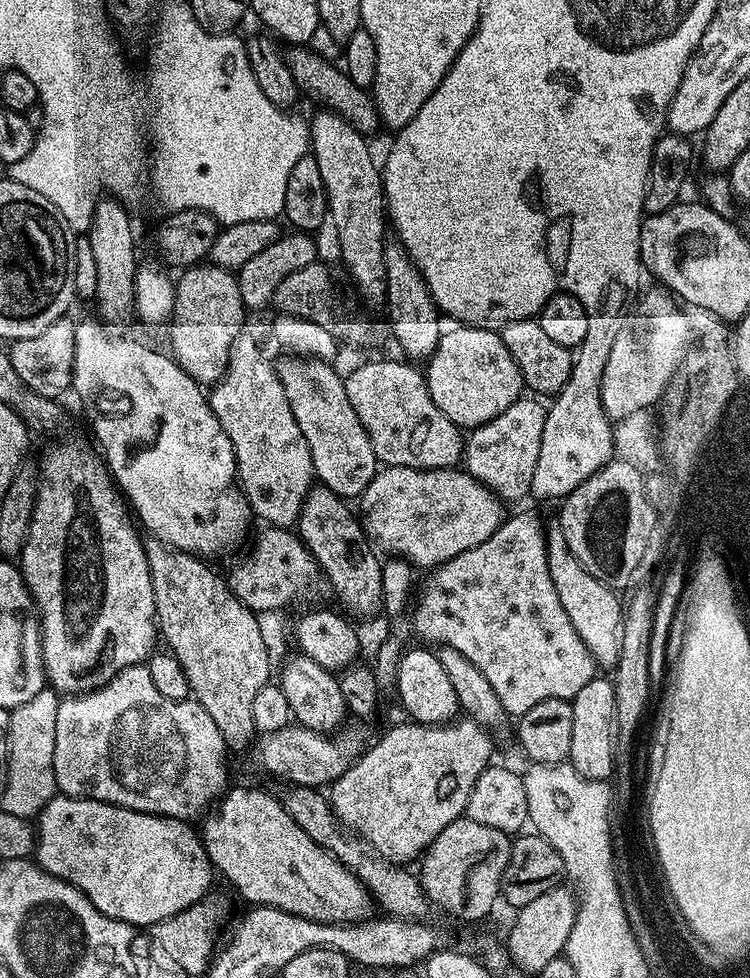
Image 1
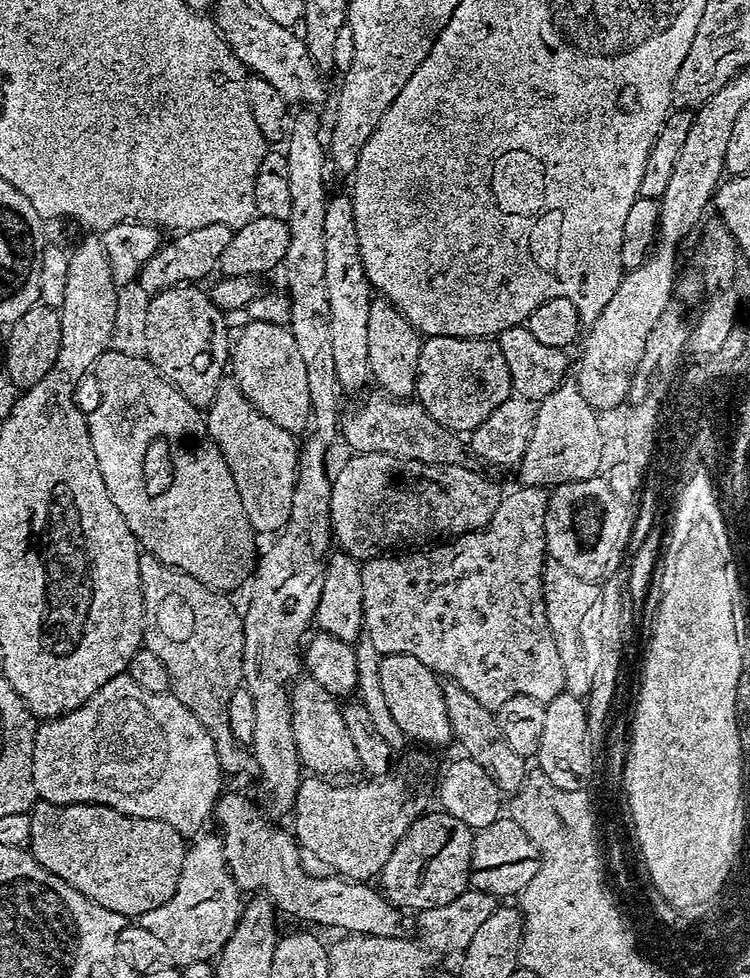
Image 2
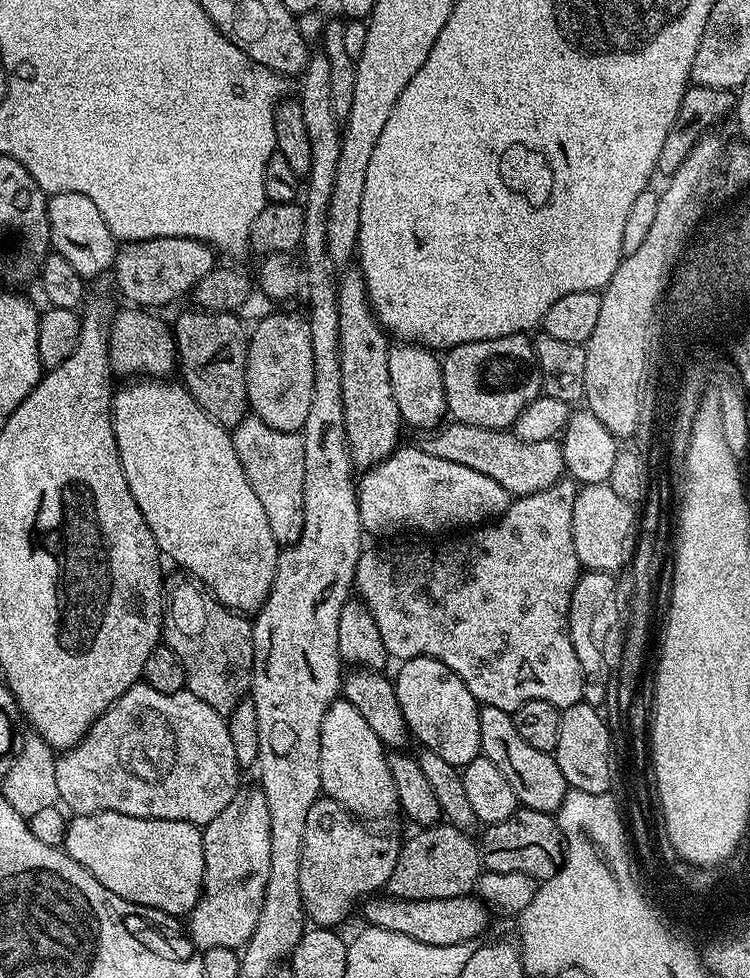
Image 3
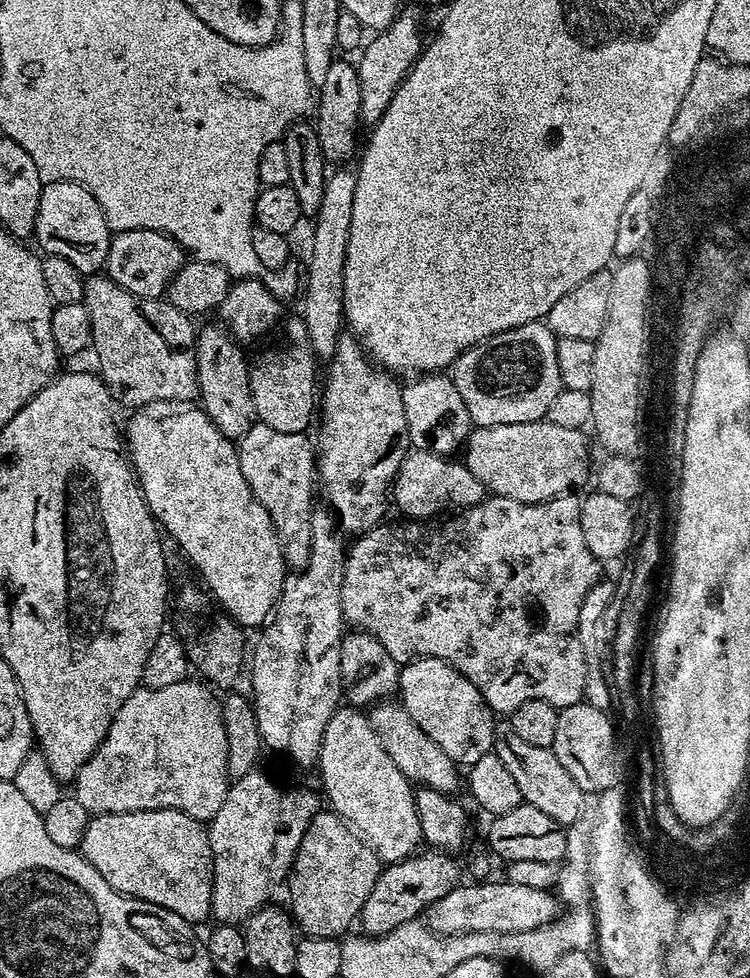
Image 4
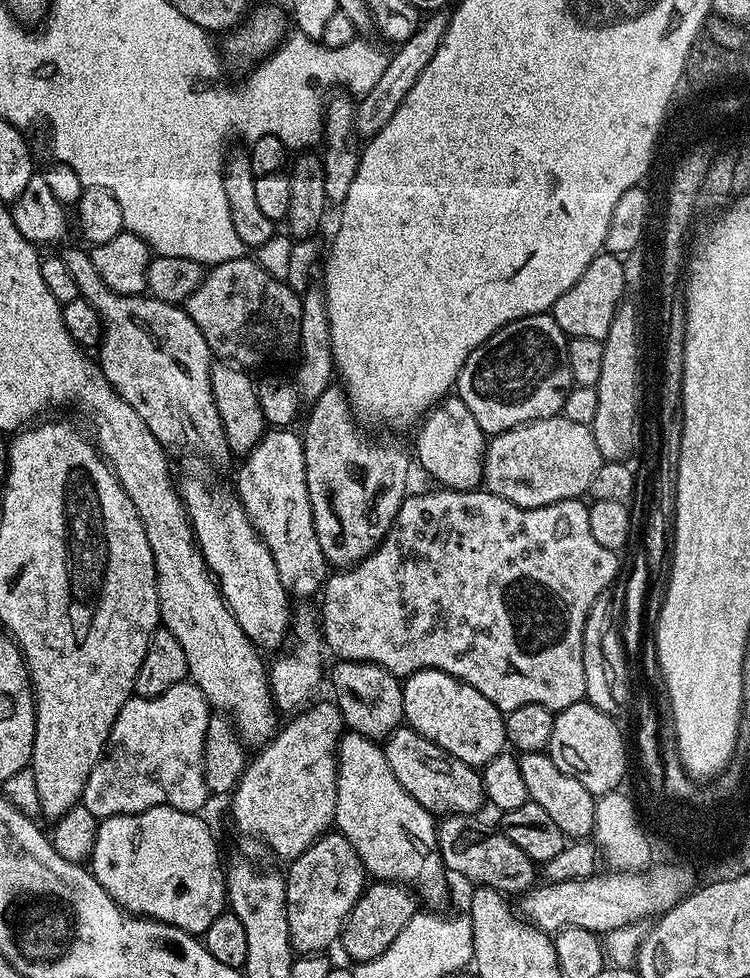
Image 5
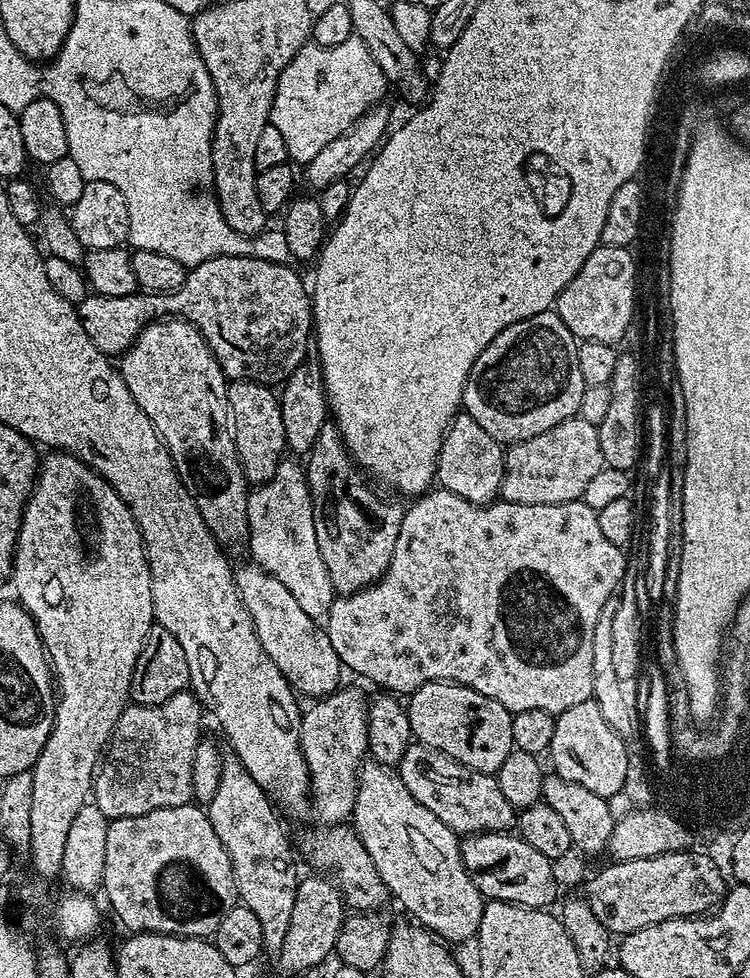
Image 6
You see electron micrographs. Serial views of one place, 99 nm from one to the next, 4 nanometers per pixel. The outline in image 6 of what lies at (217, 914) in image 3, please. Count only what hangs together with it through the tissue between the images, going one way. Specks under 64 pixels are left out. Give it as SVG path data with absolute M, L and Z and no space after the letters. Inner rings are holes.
M341 686L329 696L317 699L312 709L305 711L300 718L300 750L308 763L310 777L310 800L316 804L319 823L331 826L347 821L352 815L356 801L356 786L362 765L368 756L368 706L366 696L356 688Z

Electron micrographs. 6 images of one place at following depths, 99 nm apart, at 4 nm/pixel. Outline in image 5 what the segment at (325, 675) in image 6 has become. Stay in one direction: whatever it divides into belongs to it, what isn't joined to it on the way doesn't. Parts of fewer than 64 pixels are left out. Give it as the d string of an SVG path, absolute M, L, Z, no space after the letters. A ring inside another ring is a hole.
M188 480L179 485L179 490L192 523L196 545L216 577L220 593L238 626L242 626L257 648L279 649L289 639L294 608L288 605L290 594L282 586L282 578L278 578L278 566L274 566L266 542L257 534L252 519L245 514L239 496L231 487L219 488L204 480Z

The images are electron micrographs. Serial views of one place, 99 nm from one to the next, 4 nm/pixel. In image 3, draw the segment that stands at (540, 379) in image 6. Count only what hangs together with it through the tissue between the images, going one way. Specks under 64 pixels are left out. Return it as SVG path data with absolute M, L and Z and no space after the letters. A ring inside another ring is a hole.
M527 335L475 340L447 349L443 357L444 389L453 421L479 428L508 430L540 391L540 367Z

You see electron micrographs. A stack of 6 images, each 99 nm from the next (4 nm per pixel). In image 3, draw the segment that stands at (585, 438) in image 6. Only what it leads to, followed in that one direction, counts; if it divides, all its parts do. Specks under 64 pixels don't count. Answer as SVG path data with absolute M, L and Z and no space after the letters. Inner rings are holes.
M459 422L445 423L429 436L432 437L428 441L423 441L424 451L470 466L470 470L478 470L478 474L486 474L486 478L494 478L494 482L505 488L512 498L546 490L557 484L566 472L563 450L555 439L530 442L521 440L519 435L508 430L479 428Z

